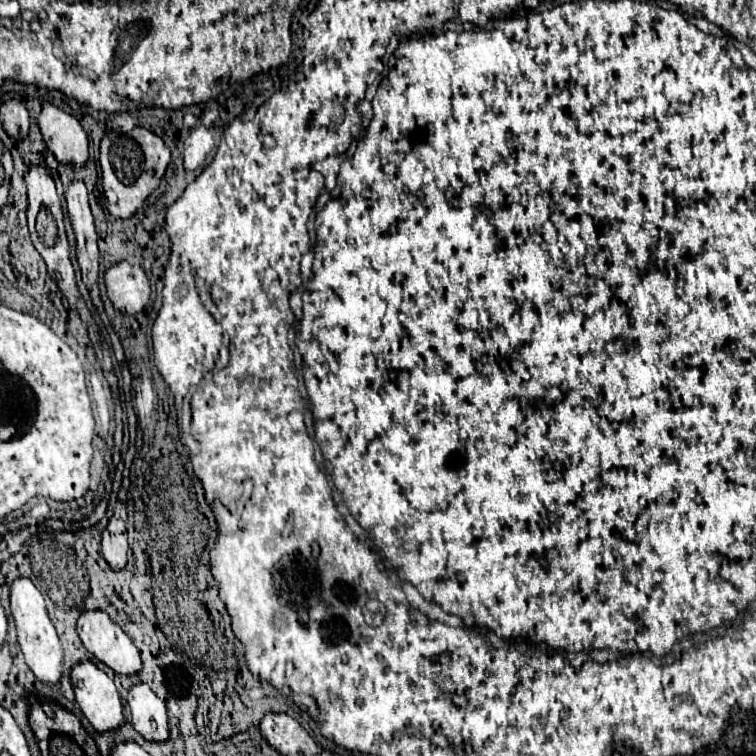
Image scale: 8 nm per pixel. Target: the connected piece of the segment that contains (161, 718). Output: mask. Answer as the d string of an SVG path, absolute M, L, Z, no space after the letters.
M137 684L129 692L129 708L131 708L131 726L149 742L167 742L171 738L169 732L169 716L165 704L151 692L147 684Z

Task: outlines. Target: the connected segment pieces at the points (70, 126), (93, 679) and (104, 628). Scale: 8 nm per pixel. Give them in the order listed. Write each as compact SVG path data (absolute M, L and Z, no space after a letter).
M45 104L39 114L39 128L49 152L61 164L87 164L87 134L81 124L53 104Z
M83 662L71 672L77 704L97 732L109 732L127 724L123 702L113 680L93 662Z
M83 612L79 618L79 636L95 662L103 662L123 676L141 672L143 662L139 650L105 612Z

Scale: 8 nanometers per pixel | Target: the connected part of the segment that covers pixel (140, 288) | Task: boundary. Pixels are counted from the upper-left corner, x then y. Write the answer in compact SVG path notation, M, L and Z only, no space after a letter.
M129 262L111 266L105 272L105 286L113 306L125 314L139 314L149 304L149 278L139 266L131 266Z

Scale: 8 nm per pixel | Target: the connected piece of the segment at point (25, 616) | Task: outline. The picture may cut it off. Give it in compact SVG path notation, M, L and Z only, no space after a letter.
M17 578L13 582L11 612L15 616L19 646L25 656L27 666L31 668L31 672L35 674L35 678L41 684L45 684L49 688L57 688L61 684L61 674L63 674L63 648L61 648L59 636L55 632L55 626L51 624L51 620L47 616L43 594L33 586L33 582L29 578Z

